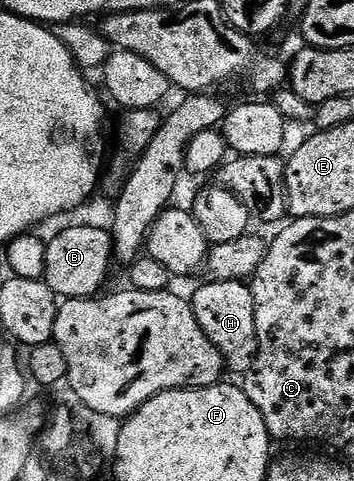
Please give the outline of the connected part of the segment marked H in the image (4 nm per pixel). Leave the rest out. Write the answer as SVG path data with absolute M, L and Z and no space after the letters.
M237 281L204 282L202 286L189 299L197 325L219 351L226 370L236 371L239 377L246 376L257 353L257 317L251 288L246 282Z

